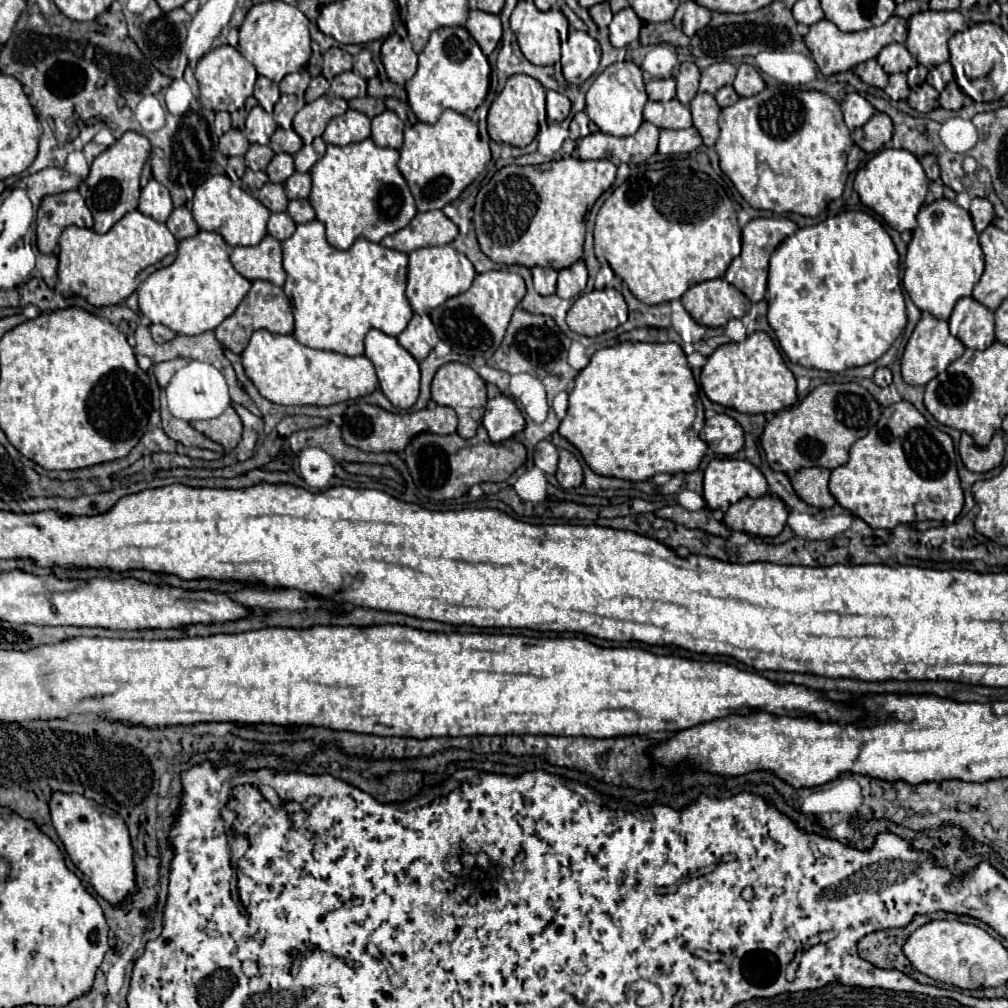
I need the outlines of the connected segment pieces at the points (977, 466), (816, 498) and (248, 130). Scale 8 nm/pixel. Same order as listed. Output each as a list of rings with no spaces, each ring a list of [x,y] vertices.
[[[962,433],[958,453],[968,471],[986,473],[990,469],[1000,467],[1004,459],[1004,441],[1002,435],[994,435],[988,447],[978,447],[968,433]]]
[[[810,467],[810,469],[800,469],[792,475],[792,487],[796,491],[796,495],[812,505],[812,507],[820,507],[820,509],[828,509],[832,507],[836,501],[832,497],[832,493],[828,491],[828,477],[830,471],[824,467]]]
[[[256,105],[248,119],[246,119],[246,127],[244,127],[244,135],[250,143],[258,143],[258,145],[268,145],[272,133],[276,131],[276,121],[270,113],[266,113],[264,109],[260,109],[260,105]]]

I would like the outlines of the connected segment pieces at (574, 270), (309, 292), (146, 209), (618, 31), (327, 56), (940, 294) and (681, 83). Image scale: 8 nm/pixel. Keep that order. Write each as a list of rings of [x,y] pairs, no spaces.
[[[584,261],[574,263],[572,267],[560,269],[558,271],[558,285],[556,285],[556,295],[560,295],[562,299],[572,299],[578,293],[584,291],[586,287],[586,279],[588,279],[588,271]]]
[[[308,221],[296,227],[294,235],[282,243],[286,283],[284,293],[292,299],[298,343],[334,351],[342,355],[362,355],[364,335],[368,329],[380,329],[396,337],[412,317],[406,299],[406,267],[408,255],[382,247],[366,239],[358,239],[350,249],[340,251],[328,245],[324,225]]]
[[[150,179],[148,185],[142,189],[138,209],[144,215],[148,215],[148,217],[164,223],[168,219],[168,215],[172,213],[174,205],[172,205],[168,189],[164,185],[160,185],[156,179]]]
[[[630,7],[618,11],[612,19],[612,25],[610,25],[610,43],[618,49],[630,45],[632,41],[638,39],[640,27],[642,27],[642,21],[638,19],[638,15]]]
[[[330,47],[323,54],[322,75],[330,81],[340,73],[350,71],[352,65],[354,65],[354,57],[348,51],[340,47]]]
[[[942,199],[920,209],[917,227],[907,246],[902,285],[920,311],[948,321],[958,299],[970,297],[984,271],[984,255],[970,213],[954,201]]]
[[[682,63],[680,73],[676,77],[678,81],[678,91],[676,99],[684,105],[692,101],[692,97],[698,93],[698,81],[700,81],[700,69],[694,63]]]

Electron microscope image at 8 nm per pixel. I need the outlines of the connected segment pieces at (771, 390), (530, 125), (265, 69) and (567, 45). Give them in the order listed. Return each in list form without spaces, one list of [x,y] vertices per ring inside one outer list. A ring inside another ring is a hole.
[[[762,331],[748,335],[748,339],[740,343],[726,343],[718,347],[708,357],[702,369],[700,385],[712,403],[732,407],[744,415],[756,415],[768,411],[776,413],[780,409],[796,405],[798,401],[796,379],[792,371],[786,367],[774,341]]]
[[[512,75],[500,95],[492,101],[492,107],[487,115],[487,130],[496,143],[506,143],[514,147],[526,147],[539,132],[540,123],[547,122],[546,89],[540,81],[528,75]]]
[[[266,1],[254,5],[240,27],[240,43],[238,51],[256,67],[258,75],[280,83],[284,75],[300,71],[306,67],[310,59],[310,33],[308,33],[308,17],[294,5],[284,1]]]
[[[570,29],[568,39],[561,44],[562,71],[564,79],[572,85],[582,85],[590,75],[598,71],[600,45],[584,31]]]

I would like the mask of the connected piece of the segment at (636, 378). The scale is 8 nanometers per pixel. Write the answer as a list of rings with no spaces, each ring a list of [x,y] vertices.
[[[620,343],[600,349],[578,373],[568,397],[568,413],[558,433],[584,457],[586,465],[604,477],[646,481],[656,473],[692,473],[698,469],[706,443],[698,437],[704,427],[704,407],[699,387],[678,343]]]

